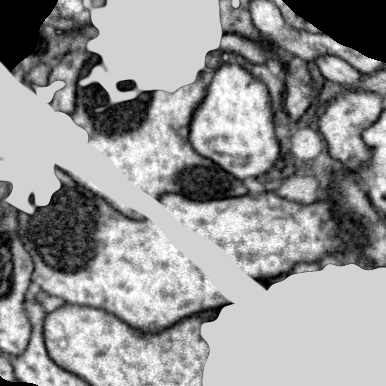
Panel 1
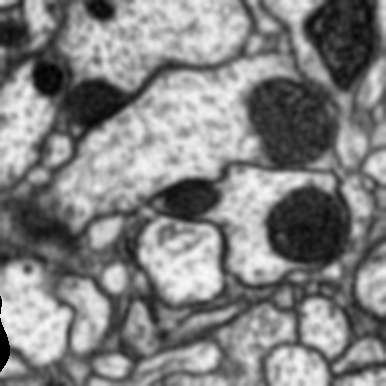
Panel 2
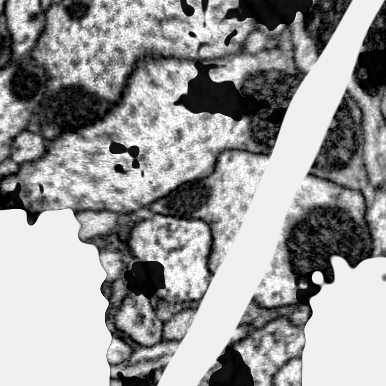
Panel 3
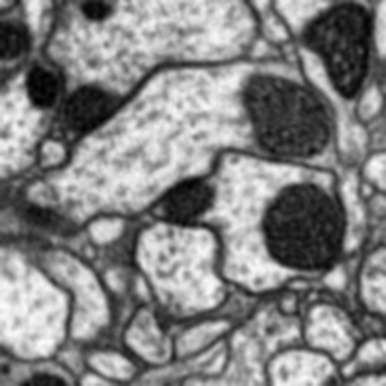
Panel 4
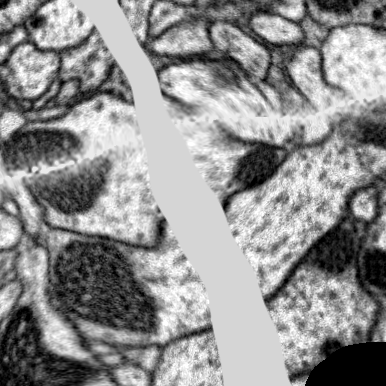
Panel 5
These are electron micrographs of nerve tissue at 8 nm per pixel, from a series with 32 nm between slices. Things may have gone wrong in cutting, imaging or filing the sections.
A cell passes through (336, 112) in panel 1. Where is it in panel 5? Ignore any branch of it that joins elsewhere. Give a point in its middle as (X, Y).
(305, 74)

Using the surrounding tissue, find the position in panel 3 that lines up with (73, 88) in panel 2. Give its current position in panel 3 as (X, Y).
(50, 94)

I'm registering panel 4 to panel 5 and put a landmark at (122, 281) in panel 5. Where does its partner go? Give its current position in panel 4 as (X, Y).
(263, 121)

